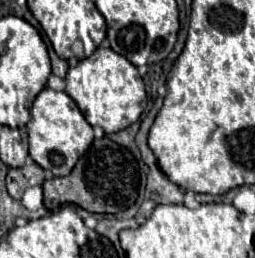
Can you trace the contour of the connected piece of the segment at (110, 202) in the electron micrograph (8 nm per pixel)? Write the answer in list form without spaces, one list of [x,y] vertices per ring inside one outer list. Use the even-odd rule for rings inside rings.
[[[102,137],[96,139],[88,153],[78,159],[70,175],[44,181],[44,207],[54,209],[64,203],[74,203],[90,213],[120,213],[134,205],[138,197],[138,183],[140,173],[134,155],[126,147],[116,145],[108,137]]]

